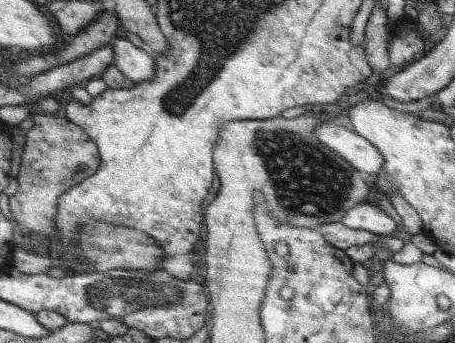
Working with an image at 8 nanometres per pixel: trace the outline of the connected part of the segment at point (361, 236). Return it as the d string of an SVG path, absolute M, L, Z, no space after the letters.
M331 222L330 224L323 224L317 229L330 241L331 245L336 248L342 248L343 251L350 248L350 246L362 246L364 244L372 244L378 249L387 248L393 252L399 252L405 245L403 240L395 237L386 237L386 235L376 234L369 230L362 230L356 228L348 228L341 222Z

